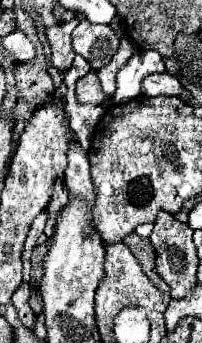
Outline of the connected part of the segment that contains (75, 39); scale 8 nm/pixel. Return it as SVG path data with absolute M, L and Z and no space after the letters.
M84 18L72 32L72 50L84 56L90 62L92 70L100 70L102 66L106 66L116 54L120 42L122 36L116 34L112 26L92 24Z

